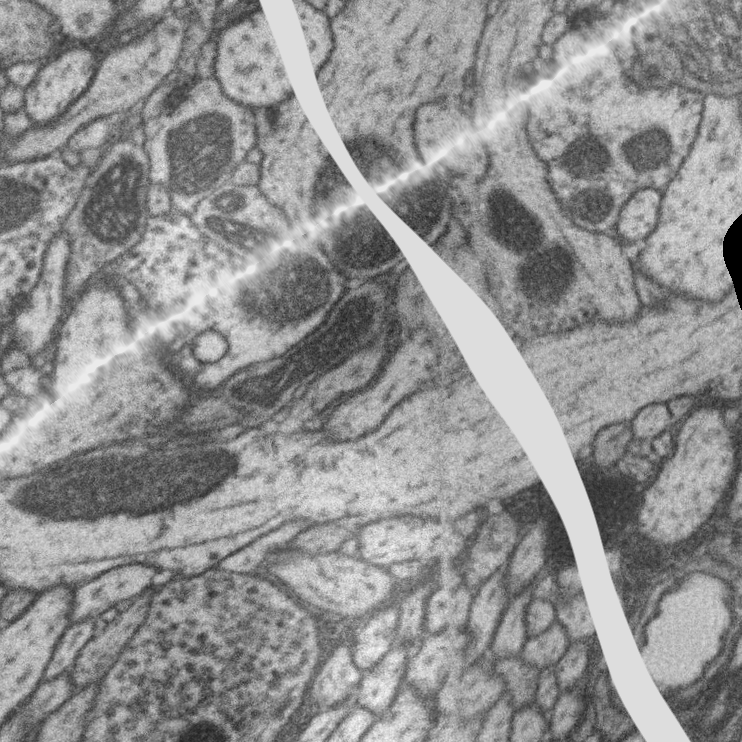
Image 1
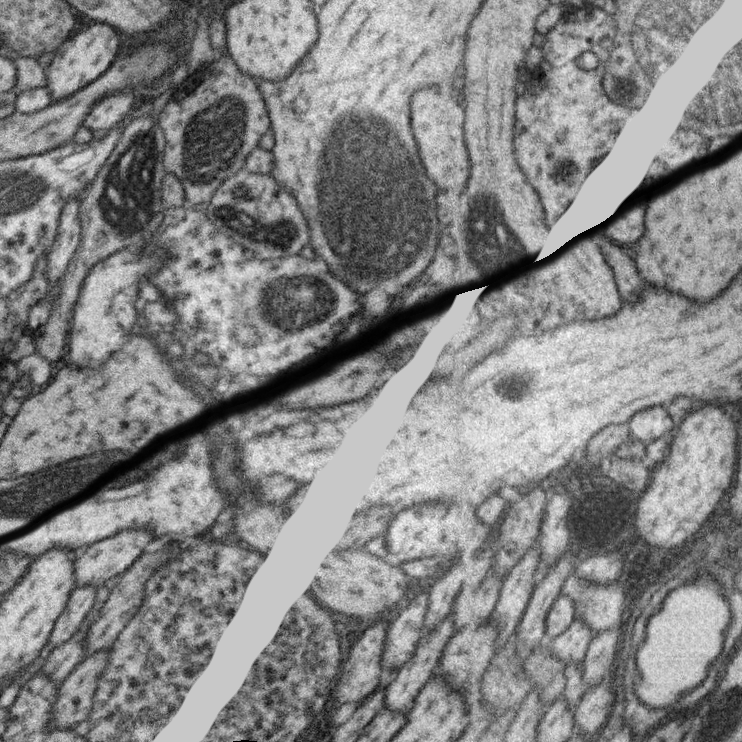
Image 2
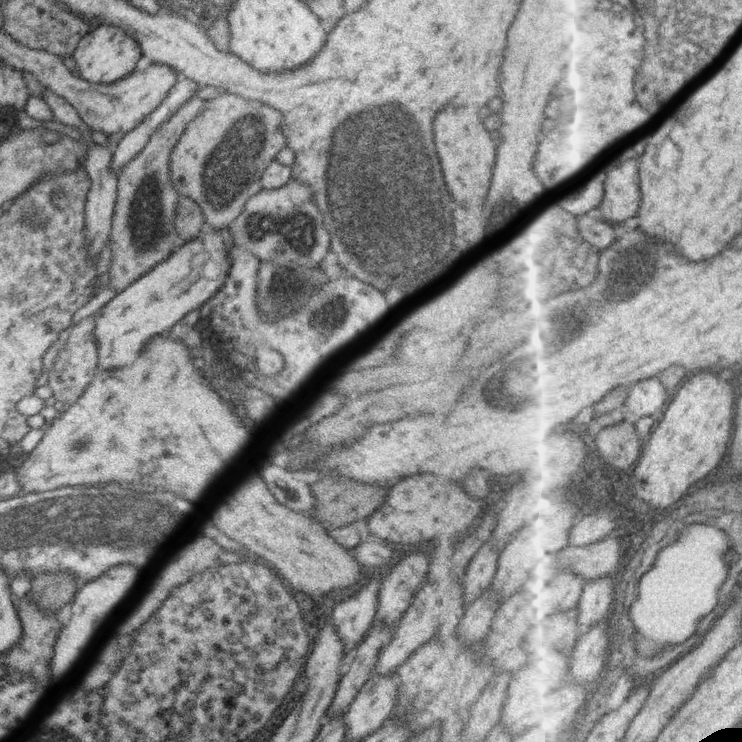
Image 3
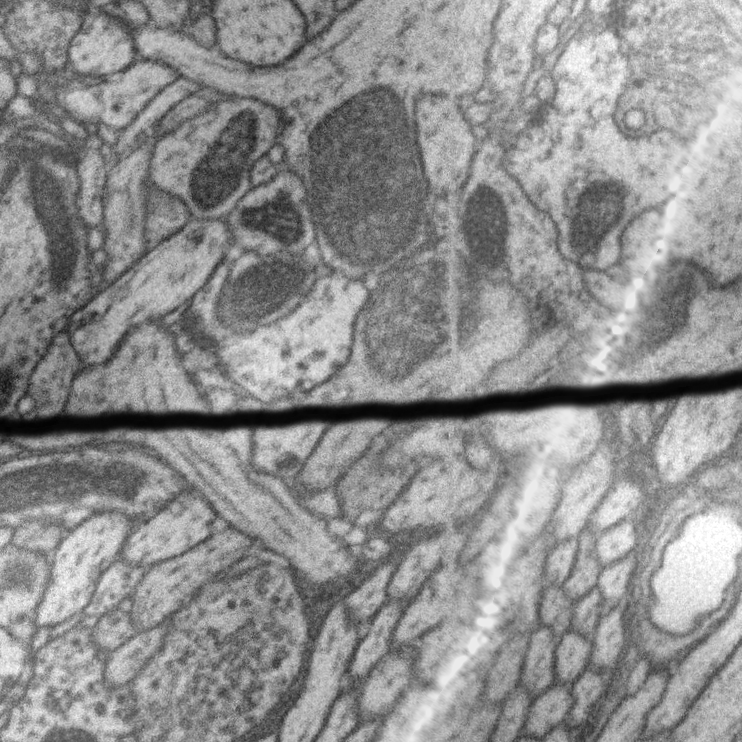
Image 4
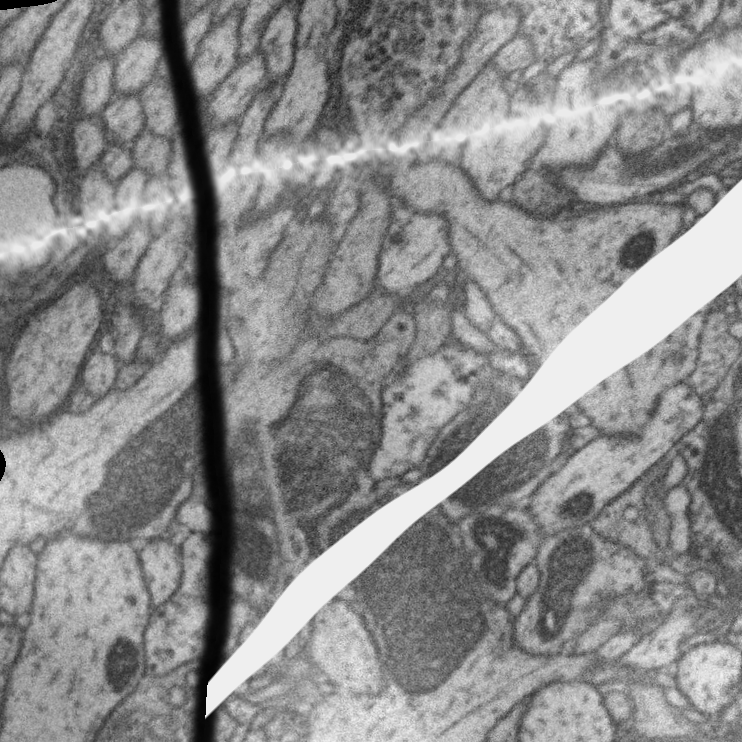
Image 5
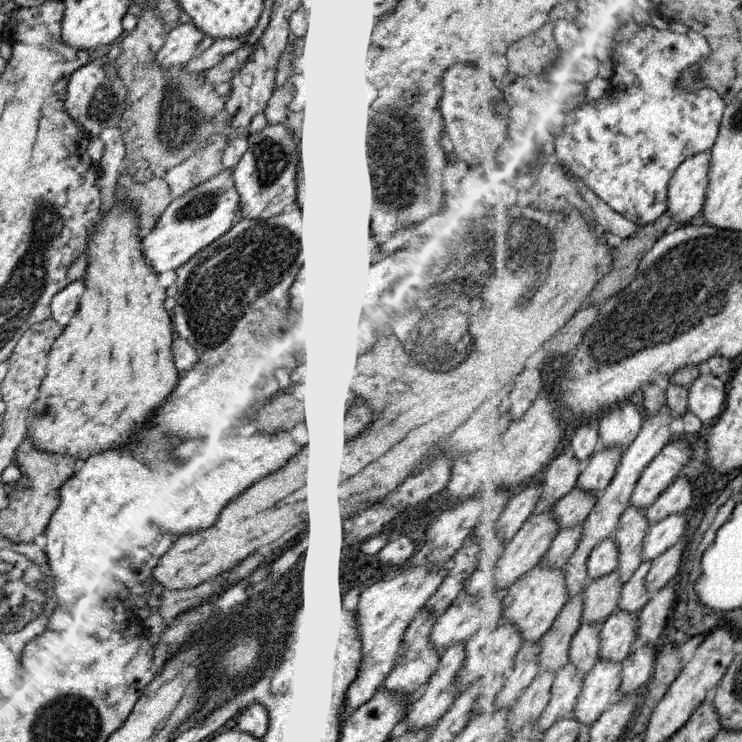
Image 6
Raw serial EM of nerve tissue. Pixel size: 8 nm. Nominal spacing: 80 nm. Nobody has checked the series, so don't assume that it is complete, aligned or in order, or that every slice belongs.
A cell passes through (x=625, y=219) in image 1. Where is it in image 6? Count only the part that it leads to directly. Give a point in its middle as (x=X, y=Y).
(x=689, y=188)

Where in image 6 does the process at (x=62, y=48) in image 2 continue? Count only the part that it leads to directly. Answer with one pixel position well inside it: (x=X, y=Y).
(x=94, y=2)

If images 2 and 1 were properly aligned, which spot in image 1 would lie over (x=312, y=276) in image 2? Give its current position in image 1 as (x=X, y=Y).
(x=313, y=256)

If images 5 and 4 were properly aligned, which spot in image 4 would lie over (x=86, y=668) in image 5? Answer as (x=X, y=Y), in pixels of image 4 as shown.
(x=741, y=129)

